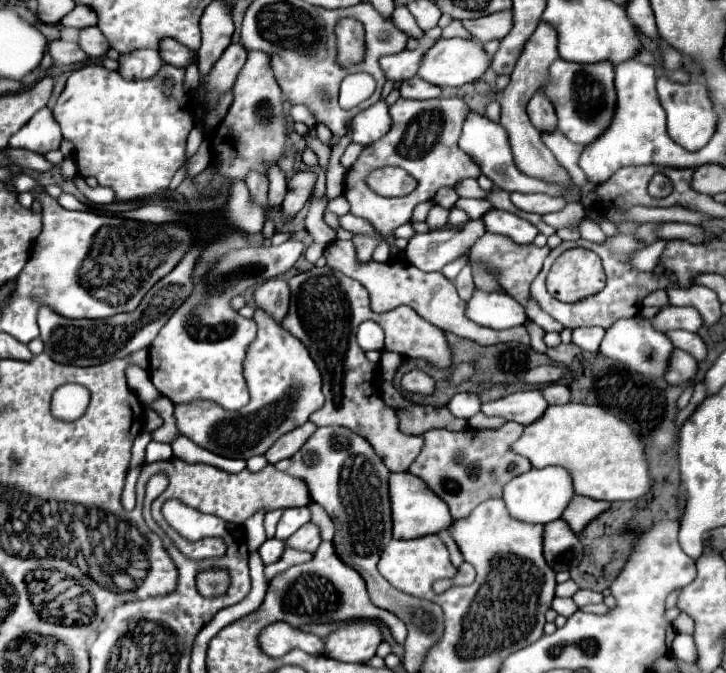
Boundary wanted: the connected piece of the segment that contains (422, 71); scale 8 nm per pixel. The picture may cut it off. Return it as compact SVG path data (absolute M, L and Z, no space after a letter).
M439 38L425 52L417 76L433 86L463 86L467 82L475 82L489 68L489 56L483 52L481 44L465 38Z

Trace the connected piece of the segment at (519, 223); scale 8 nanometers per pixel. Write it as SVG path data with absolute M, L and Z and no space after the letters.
M503 210L487 212L483 216L483 222L489 232L503 234L517 244L531 244L535 240L535 236L539 234L539 230L531 222L519 218L511 212L503 212Z

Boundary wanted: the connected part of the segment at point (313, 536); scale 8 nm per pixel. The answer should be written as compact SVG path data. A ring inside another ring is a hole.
M305 524L301 526L293 536L289 536L285 540L285 546L289 548L295 548L299 552L315 552L317 546L321 544L321 536L319 536L319 528L315 524Z

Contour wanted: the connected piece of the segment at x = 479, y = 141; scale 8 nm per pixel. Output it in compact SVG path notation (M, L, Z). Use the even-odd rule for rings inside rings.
M471 112L465 120L465 126L463 126L463 132L461 132L461 138L459 138L459 146L463 148L465 154L469 154L477 166L481 168L481 172L493 180L493 184L509 194L513 192L521 192L521 194L535 194L535 192L547 192L549 196L561 196L561 188L555 188L543 180L537 180L537 178L529 178L525 176L523 172L519 172L513 164L513 156L511 156L511 148L509 148L509 142L507 142L507 132L501 128L501 124L497 122L491 122L489 118L485 116L479 116L475 112Z

